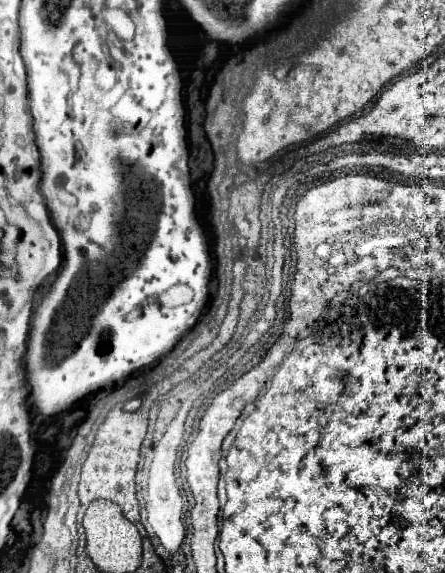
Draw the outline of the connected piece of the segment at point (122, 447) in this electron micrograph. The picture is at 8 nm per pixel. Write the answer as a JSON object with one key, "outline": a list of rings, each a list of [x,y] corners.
{"outline":[[[116,404],[108,412],[106,420],[98,426],[94,444],[88,450],[88,458],[82,466],[82,476],[80,476],[80,484],[78,484],[78,498],[82,502],[80,514],[84,514],[84,510],[88,508],[88,504],[92,500],[106,498],[106,500],[114,500],[116,504],[120,504],[130,522],[140,524],[138,500],[134,494],[134,474],[136,474],[138,458],[140,458],[140,454],[138,454],[140,444],[146,436],[146,430],[148,430],[148,412],[150,412],[150,408],[140,408],[136,412],[125,412],[122,410],[122,404]]]}

